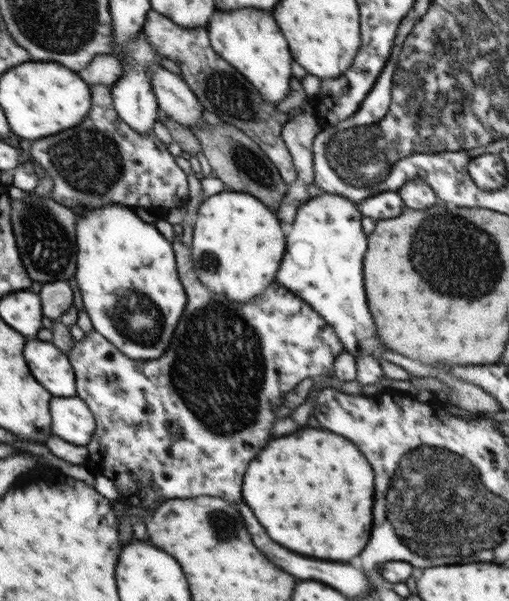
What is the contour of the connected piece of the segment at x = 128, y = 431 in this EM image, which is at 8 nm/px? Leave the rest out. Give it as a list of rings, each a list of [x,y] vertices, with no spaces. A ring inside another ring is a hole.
[[[178,235],[172,242],[172,246],[176,255],[178,276],[187,296],[187,307],[175,329],[171,345],[165,350],[165,353],[154,360],[130,360],[123,352],[105,340],[105,337],[102,337],[97,331],[92,331],[87,333],[82,341],[75,341],[75,346],[67,355],[76,376],[77,396],[87,404],[96,423],[96,430],[87,446],[89,455],[85,466],[93,474],[103,475],[115,483],[121,496],[119,501],[133,507],[151,509],[150,515],[157,509],[157,502],[160,502],[159,505],[161,505],[161,501],[168,499],[211,496],[227,501],[239,501],[242,495],[241,483],[243,483],[243,475],[248,463],[269,441],[269,435],[271,435],[269,425],[273,425],[274,409],[283,405],[285,394],[291,389],[295,389],[297,384],[304,379],[317,376],[332,377],[335,358],[344,350],[343,343],[339,341],[339,337],[335,335],[335,331],[325,322],[325,319],[321,318],[306,301],[297,297],[292,290],[275,281],[270,283],[257,297],[246,302],[234,302],[225,296],[219,297],[213,290],[206,288],[206,285],[200,282],[196,269],[193,267],[192,253],[180,242]],[[167,421],[177,421],[182,427],[183,435],[177,439],[171,437],[169,432],[163,429],[167,425]]]

